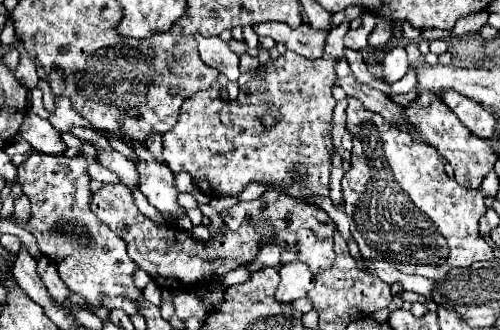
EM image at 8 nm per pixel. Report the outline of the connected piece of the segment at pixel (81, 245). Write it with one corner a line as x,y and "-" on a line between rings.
85,142
77,156
49,156
31,152
23,164
17,166
17,182
31,200
31,220
23,224
29,230
41,248
59,248
61,258
57,260
57,272
65,286
87,300
91,308
101,306
105,296
127,296
131,300
143,300
141,290
133,286
131,274
137,270
137,264
129,258
125,242
109,230
93,212
91,212
91,176
87,168
99,162
95,146

